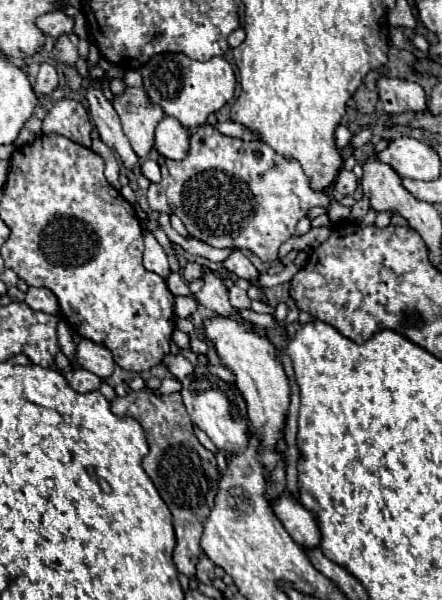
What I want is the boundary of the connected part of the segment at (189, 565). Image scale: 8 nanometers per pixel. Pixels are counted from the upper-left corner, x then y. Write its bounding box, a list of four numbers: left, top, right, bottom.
[110,391,220,579]

